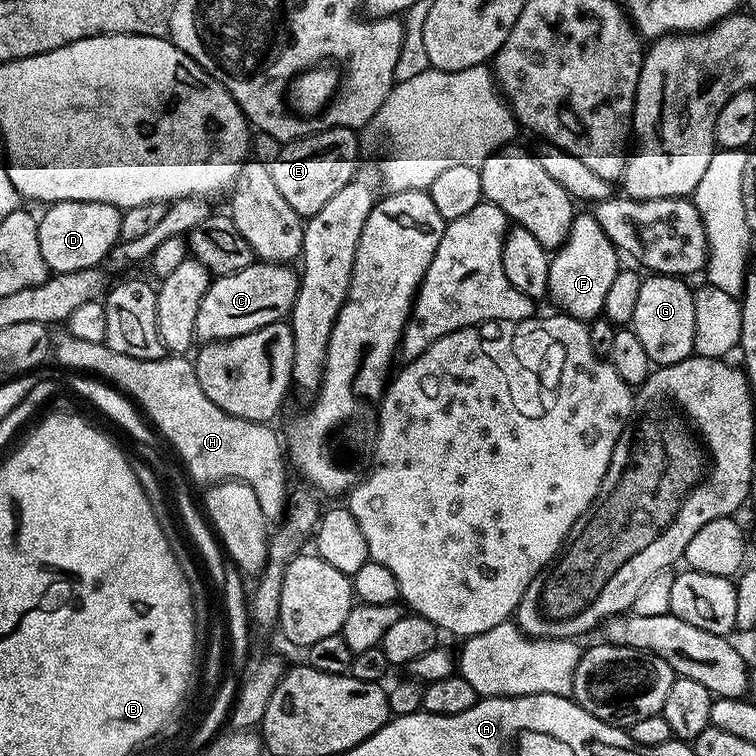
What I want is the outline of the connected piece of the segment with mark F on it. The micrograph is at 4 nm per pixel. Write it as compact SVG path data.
M578 214L572 219L566 242L551 253L548 262L547 299L557 304L559 311L575 320L591 322L604 311L606 294L622 267L622 256L606 238L602 226L591 214Z

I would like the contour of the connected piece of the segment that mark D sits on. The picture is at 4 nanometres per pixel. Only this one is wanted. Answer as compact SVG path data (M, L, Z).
M63 200L49 204L38 216L38 246L49 273L73 272L103 265L110 250L120 243L121 209L106 202Z

